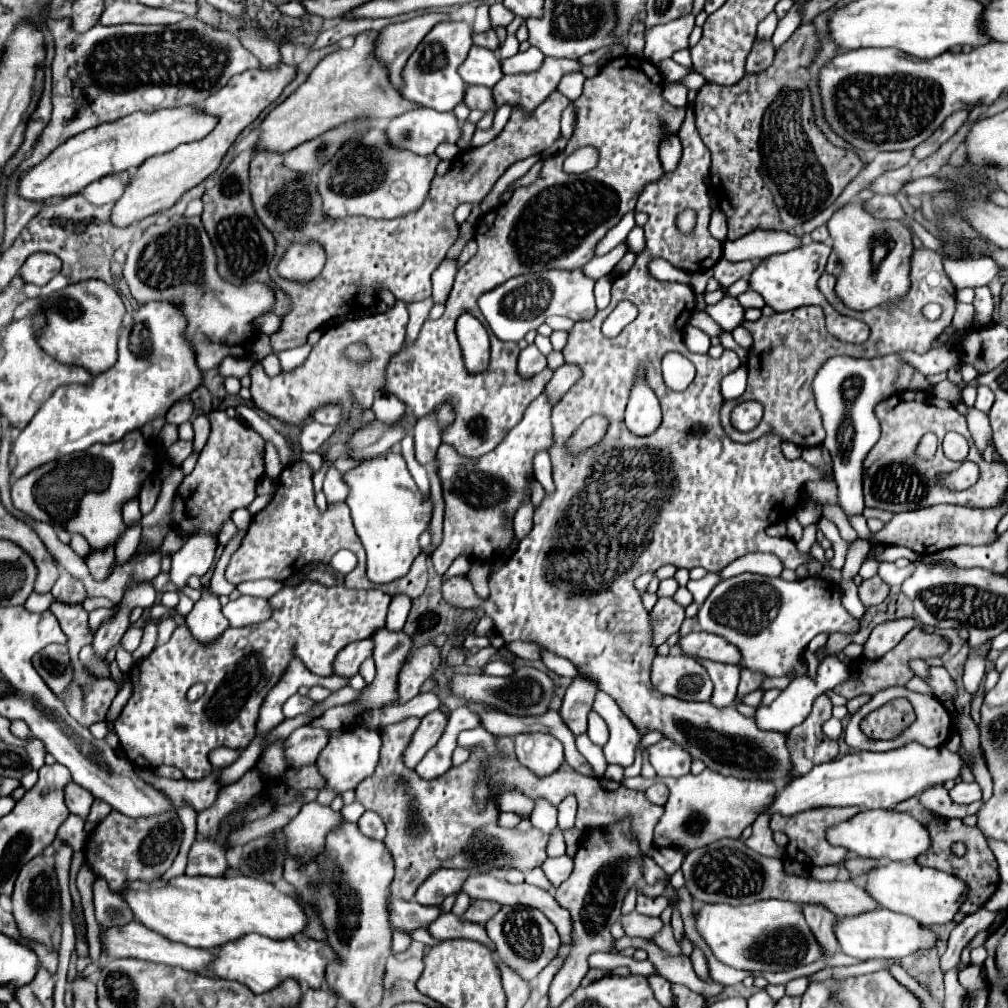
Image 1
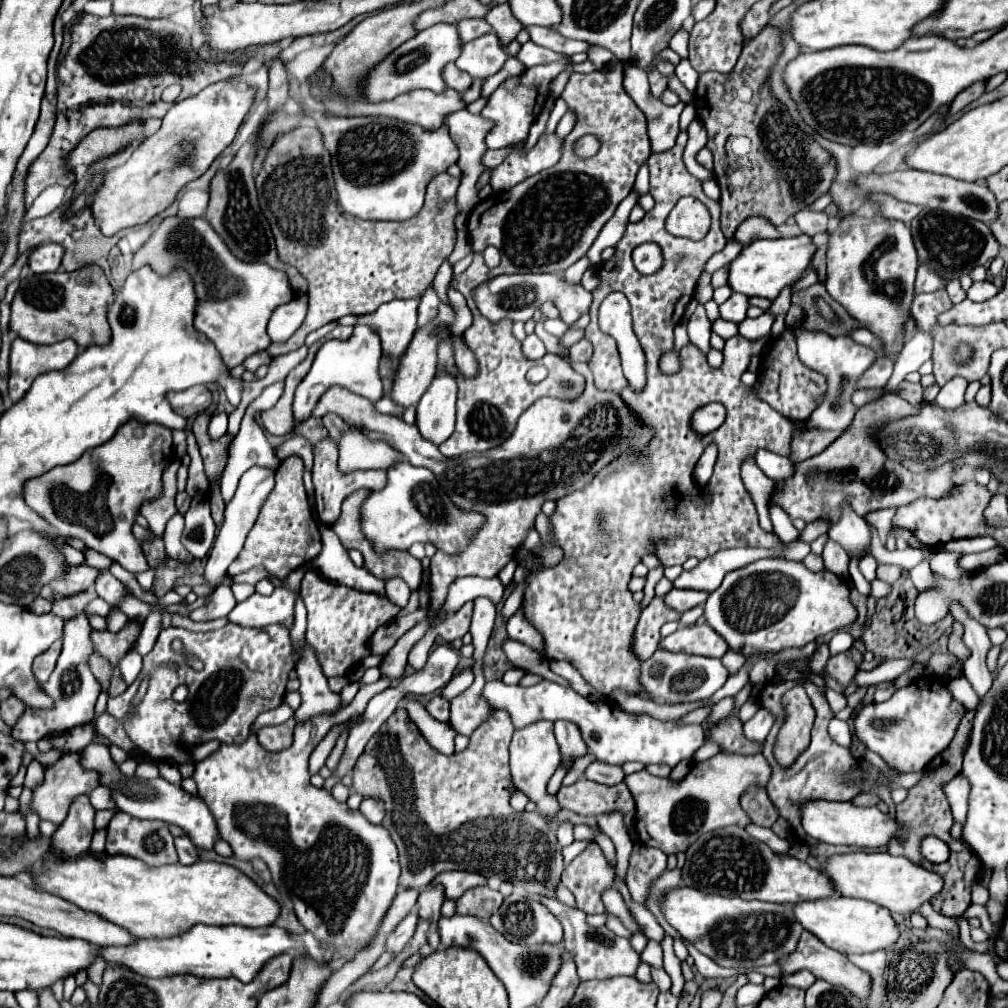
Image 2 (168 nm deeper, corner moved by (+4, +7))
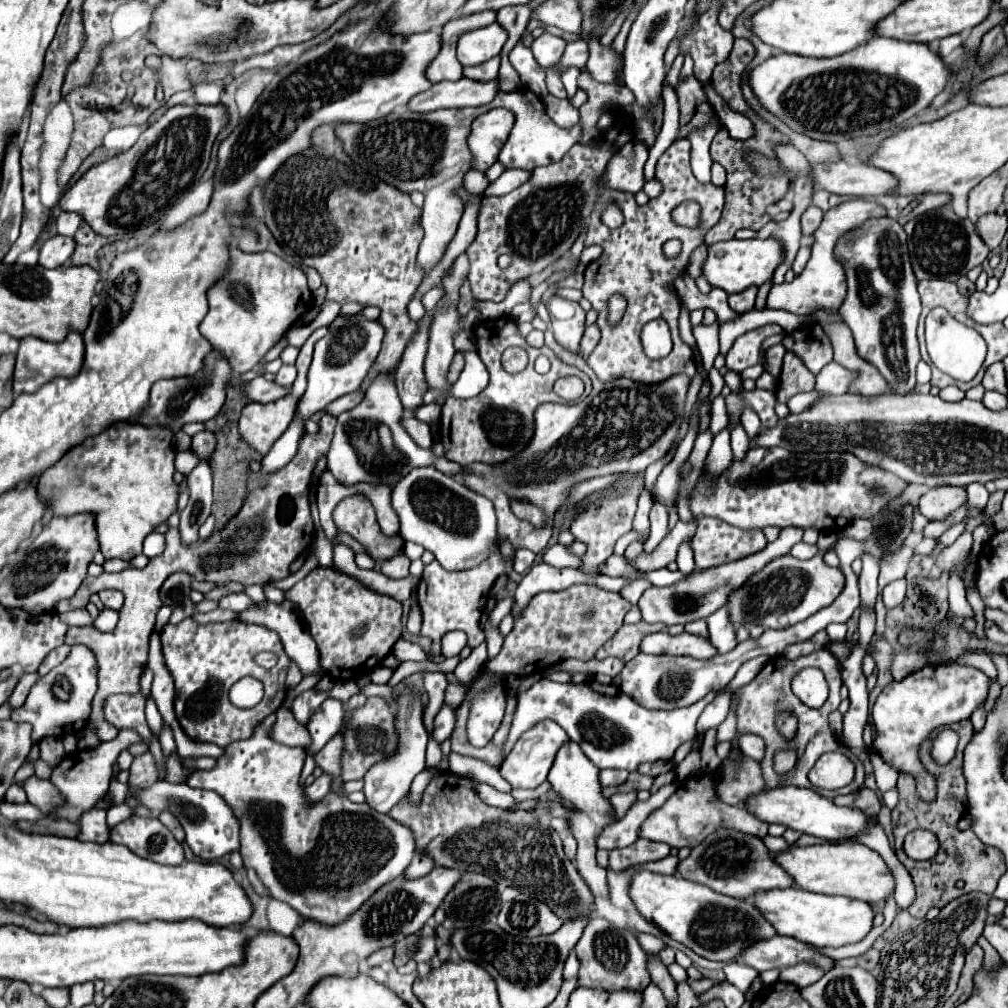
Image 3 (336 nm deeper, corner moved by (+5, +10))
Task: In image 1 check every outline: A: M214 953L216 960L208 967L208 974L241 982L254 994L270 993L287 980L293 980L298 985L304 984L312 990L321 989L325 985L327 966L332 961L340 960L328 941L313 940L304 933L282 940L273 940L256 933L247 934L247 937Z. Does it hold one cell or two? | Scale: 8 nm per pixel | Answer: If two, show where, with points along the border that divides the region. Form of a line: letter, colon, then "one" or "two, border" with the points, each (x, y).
A: one

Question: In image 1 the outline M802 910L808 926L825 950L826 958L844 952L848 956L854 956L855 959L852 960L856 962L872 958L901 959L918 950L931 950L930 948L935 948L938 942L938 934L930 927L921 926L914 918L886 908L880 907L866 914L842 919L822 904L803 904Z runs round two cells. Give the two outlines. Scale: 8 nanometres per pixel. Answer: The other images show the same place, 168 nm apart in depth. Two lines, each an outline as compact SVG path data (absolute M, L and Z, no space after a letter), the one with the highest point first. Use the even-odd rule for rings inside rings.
M817 903L803 904L802 910L808 926L814 931L818 943L825 950L825 957L830 958L838 954L839 942L836 938L835 923L840 917Z
M877 908L866 914L851 918L842 918L835 923L836 938L839 942L839 952L844 952L856 962L872 958L901 959L910 956L918 950L931 950L938 942L938 934L930 927L921 926L914 918L892 912L886 908Z

